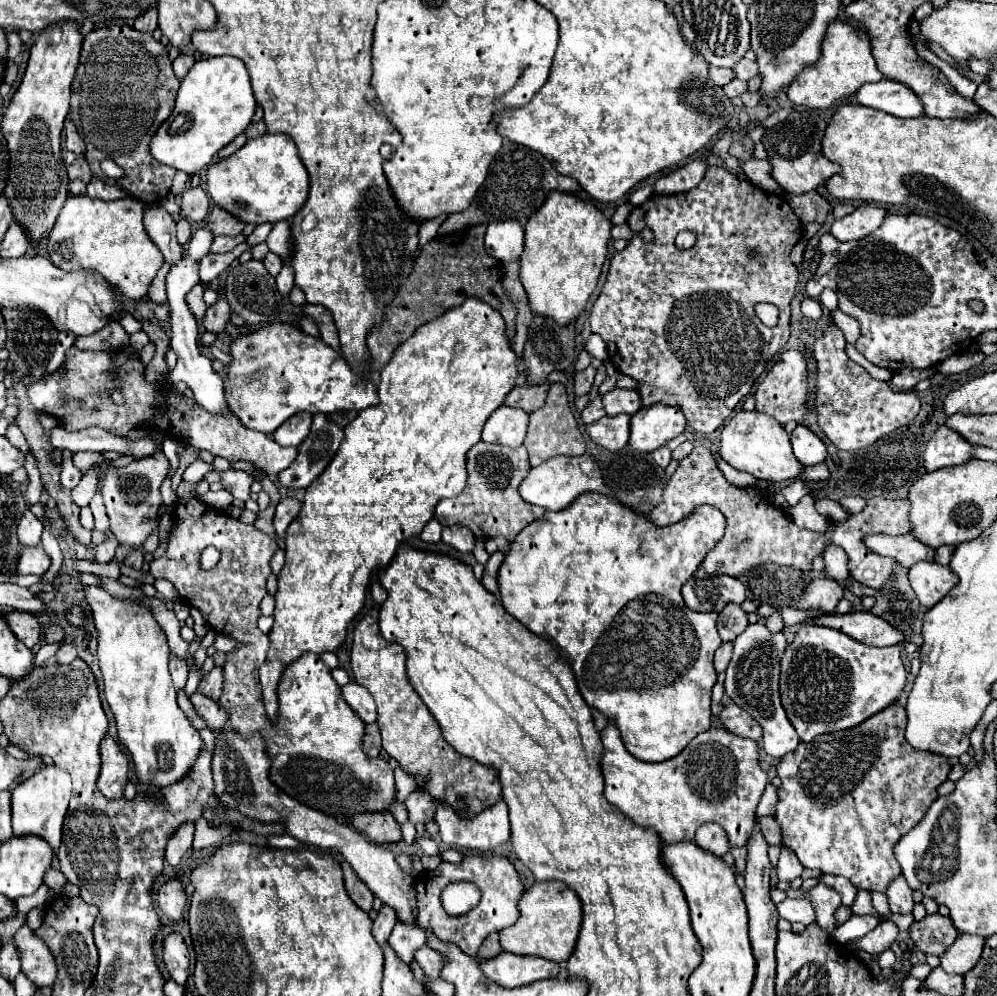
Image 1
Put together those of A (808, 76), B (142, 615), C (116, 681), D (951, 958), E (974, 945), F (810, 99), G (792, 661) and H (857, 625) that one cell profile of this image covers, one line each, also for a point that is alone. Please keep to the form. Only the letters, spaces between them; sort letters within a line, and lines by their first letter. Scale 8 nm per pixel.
A F
B C
D E
G
H

